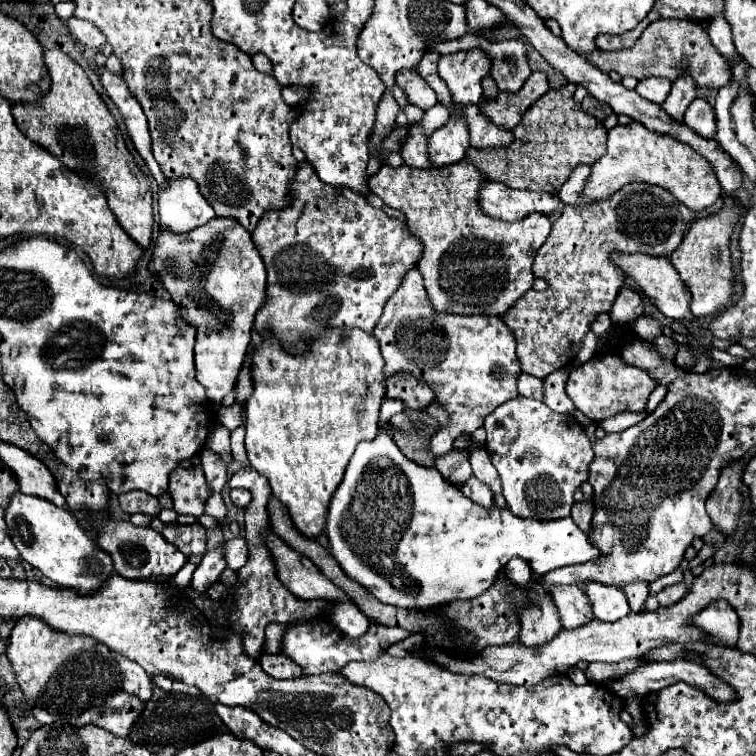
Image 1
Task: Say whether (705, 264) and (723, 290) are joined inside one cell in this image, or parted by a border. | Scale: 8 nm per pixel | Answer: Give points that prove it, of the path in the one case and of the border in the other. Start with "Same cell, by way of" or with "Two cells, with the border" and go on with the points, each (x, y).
Same cell, by way of (716, 278)

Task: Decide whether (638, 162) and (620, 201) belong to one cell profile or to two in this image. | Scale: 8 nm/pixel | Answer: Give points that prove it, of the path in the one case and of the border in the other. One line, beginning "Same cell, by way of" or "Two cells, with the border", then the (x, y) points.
Two cells, with the border (580, 205), (607, 199), (627, 184), (648, 182), (649, 184), (665, 188), (680, 203), (685, 204), (691, 210), (697, 211)

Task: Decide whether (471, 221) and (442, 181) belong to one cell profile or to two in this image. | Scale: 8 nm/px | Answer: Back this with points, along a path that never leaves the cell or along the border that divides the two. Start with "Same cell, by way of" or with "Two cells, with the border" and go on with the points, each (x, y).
Same cell, by way of (473, 212), (449, 185)

